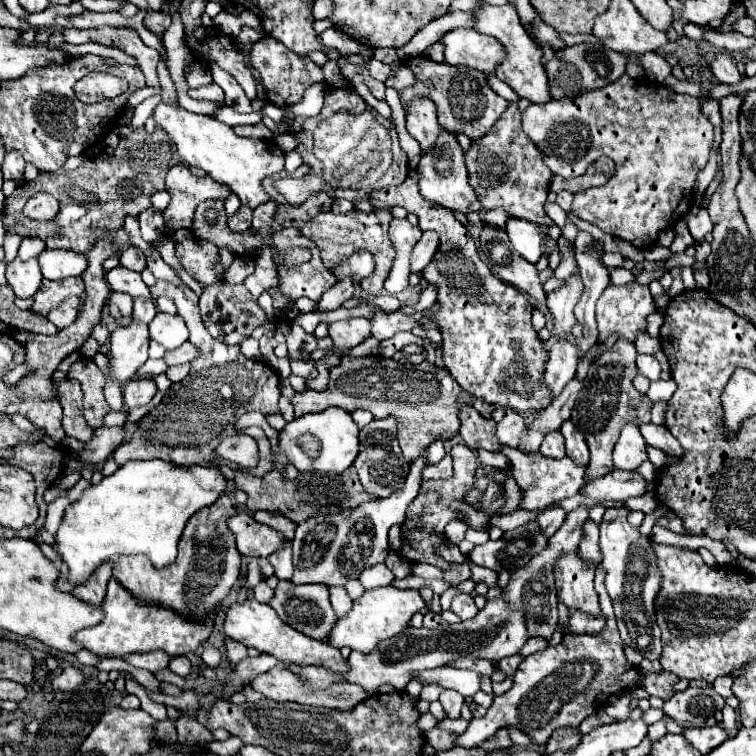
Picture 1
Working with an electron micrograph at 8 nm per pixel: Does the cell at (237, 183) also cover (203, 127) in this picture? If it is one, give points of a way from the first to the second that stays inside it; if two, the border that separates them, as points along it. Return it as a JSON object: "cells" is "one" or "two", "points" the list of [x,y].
{"cells":"one","points":[[222,155]]}

